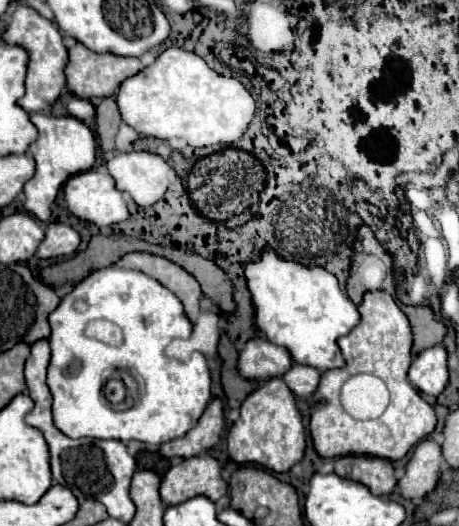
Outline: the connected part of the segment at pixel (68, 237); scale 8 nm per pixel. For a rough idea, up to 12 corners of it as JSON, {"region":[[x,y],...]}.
{"region":[[53,222],[37,258],[67,256],[81,238],[71,226]]}

